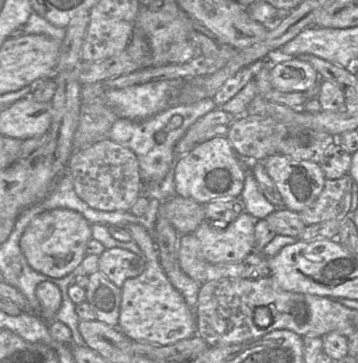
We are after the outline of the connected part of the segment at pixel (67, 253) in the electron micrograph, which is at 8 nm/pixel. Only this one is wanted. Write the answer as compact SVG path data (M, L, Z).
M56 208L37 215L29 223L20 239L20 247L35 271L53 278L62 278L81 264L87 255L86 244L90 239L91 223L83 215L71 209Z

